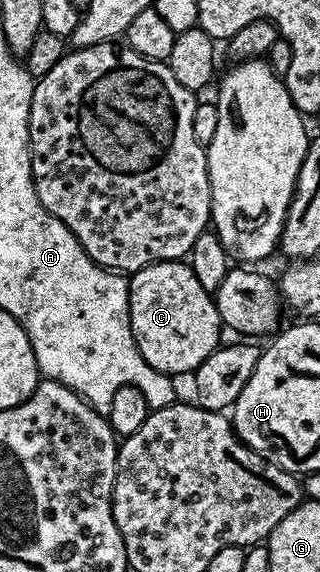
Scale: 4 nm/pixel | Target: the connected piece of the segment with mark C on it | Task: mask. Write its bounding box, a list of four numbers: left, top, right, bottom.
[128,261,222,377]

